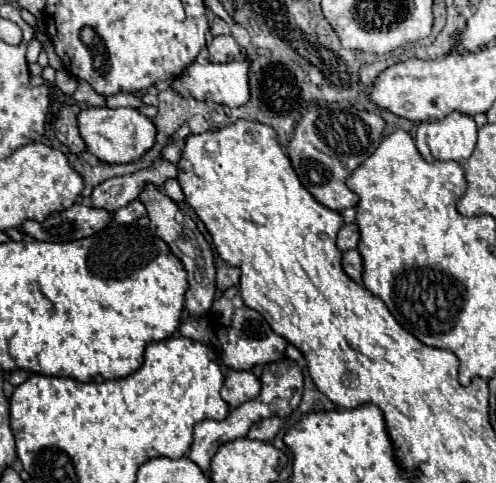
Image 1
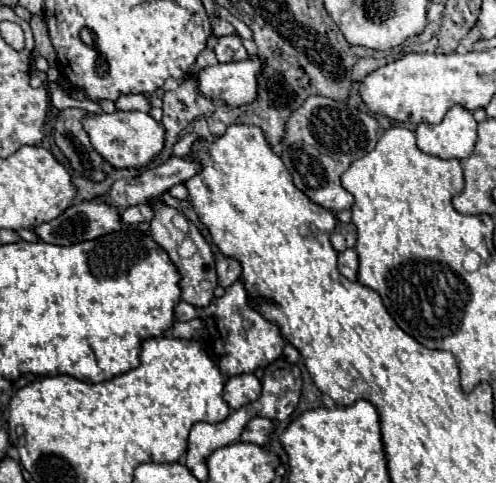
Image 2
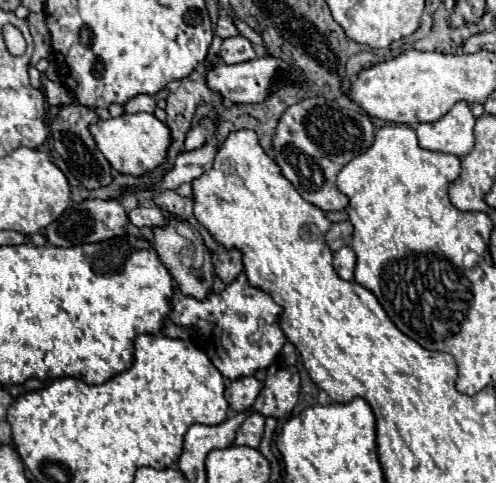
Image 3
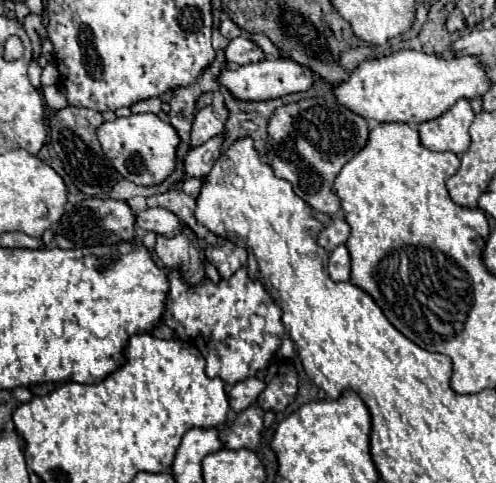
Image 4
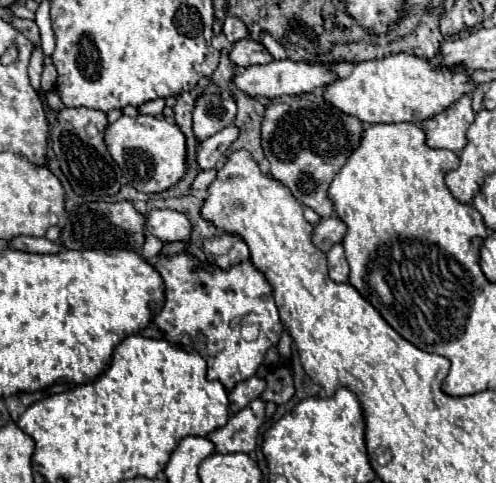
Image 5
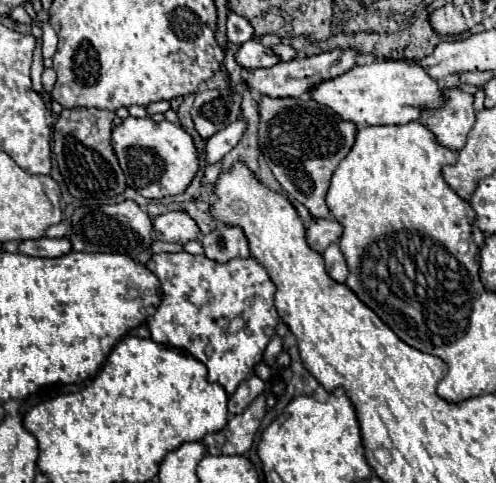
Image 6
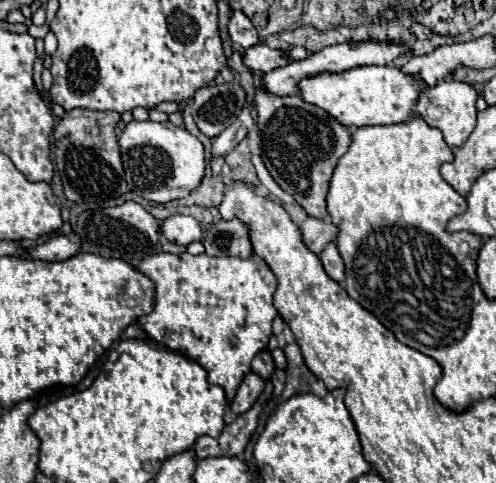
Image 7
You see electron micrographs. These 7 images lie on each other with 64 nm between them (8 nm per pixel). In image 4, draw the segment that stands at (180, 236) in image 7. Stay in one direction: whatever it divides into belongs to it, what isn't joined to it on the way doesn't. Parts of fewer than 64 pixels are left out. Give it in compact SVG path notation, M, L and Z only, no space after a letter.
M146 208L144 212L136 214L138 226L146 232L154 232L158 236L178 236L184 230L184 222L166 208Z

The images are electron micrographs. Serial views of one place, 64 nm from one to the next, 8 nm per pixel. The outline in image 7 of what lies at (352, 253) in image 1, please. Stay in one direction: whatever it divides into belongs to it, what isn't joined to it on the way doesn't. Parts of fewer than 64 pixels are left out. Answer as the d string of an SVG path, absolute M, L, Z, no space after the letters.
M330 242L322 254L320 254L320 260L322 260L322 266L326 270L326 274L336 280L336 282L342 282L344 280L344 264L342 264L342 258L338 254L338 248L334 242Z

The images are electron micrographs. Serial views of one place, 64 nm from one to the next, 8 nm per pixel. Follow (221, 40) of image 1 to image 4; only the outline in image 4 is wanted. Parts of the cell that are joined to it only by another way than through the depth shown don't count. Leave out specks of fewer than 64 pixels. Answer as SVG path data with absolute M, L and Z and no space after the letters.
M238 36L236 40L232 40L228 44L226 60L228 60L228 64L244 66L244 64L250 64L250 62L266 60L266 54L250 36Z

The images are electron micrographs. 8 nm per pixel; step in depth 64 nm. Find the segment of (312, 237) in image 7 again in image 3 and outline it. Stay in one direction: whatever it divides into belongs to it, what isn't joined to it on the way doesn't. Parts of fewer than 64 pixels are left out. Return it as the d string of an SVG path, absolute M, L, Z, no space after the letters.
M348 220L332 224L332 226L330 226L330 230L328 230L328 232L326 232L326 236L324 236L324 240L326 240L328 248L330 248L332 252L336 252L336 250L338 250L338 248L342 248L342 246L350 246L352 230L354 230L354 228L352 228L352 224L350 224Z

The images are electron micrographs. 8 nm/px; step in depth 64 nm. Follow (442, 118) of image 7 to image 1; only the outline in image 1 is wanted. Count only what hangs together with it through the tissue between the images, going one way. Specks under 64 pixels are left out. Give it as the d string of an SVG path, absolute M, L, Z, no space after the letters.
M452 112L440 122L422 122L416 130L416 148L428 160L468 160L476 146L478 126L472 116Z

